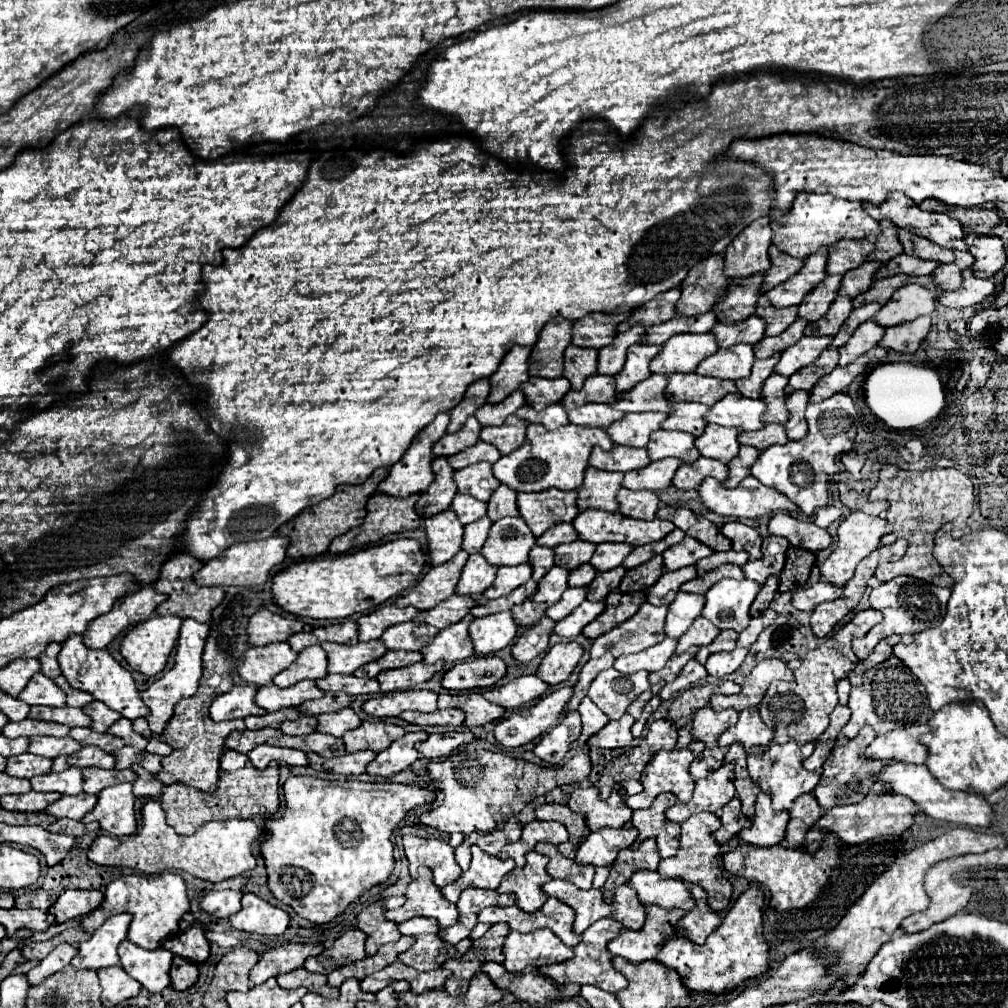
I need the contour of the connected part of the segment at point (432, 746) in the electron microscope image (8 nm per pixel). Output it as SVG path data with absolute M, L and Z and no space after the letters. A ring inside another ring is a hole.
M445 732L445 734L431 734L425 742L417 744L417 750L425 758L441 758L451 754L455 748L473 742L475 736L471 732Z

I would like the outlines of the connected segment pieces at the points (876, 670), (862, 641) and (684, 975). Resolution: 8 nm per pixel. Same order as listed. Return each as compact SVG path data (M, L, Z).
M895 656L889 660L869 668L863 674L863 684L859 688L851 688L849 696L849 708L851 708L851 720L841 730L845 738L855 738L857 732L863 726L871 726L877 734L885 734L893 728L913 726L913 724L927 724L933 710L929 708L929 698L925 692L925 686L917 676Z
M897 576L889 582L881 582L877 588L871 590L869 602L871 602L871 608L875 608L883 614L883 622L873 626L863 638L853 640L855 656L859 660L865 660L871 654L871 650L875 648L875 644L891 634L905 634L905 632L915 634L915 632L921 632L927 628L935 628L937 624L941 624L941 620L945 616L945 606L947 606L949 596L951 596L949 588L939 588L929 582L911 578L911 576Z
M759 888L745 890L723 916L721 926L707 938L705 944L695 944L685 936L673 936L657 952L655 960L677 970L685 988L695 992L729 992L749 978L757 978L769 968L769 948L763 938L763 892Z

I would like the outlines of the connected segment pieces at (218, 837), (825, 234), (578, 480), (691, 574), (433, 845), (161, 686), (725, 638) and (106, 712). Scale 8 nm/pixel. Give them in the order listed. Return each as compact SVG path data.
M149 800L143 806L143 826L139 834L131 836L99 836L89 848L89 860L103 866L127 866L145 874L159 874L165 870L185 870L201 880L221 882L231 876L243 874L255 868L255 856L251 846L263 832L253 820L227 820L227 822L207 822L203 824L203 834L181 836L167 822L161 802Z
M801 192L793 200L793 208L785 220L773 220L773 244L779 246L783 252L795 258L807 258L809 254L817 252L821 246L833 246L839 240L863 240L869 234L879 232L879 222L873 220L861 202L851 202L843 198L835 198L831 194L813 194Z
M529 424L523 446L511 454L501 456L493 464L493 474L499 482L513 486L513 490L517 492L541 492L545 488L577 490L583 484L593 446L601 446L603 450L613 448L613 440L609 438L605 428L567 424L551 432L539 424Z
M685 566L681 570L673 570L673 572L665 572L661 576L661 580L657 580L657 584L653 584L655 588L649 590L647 594L647 602L659 606L659 604L671 604L681 588L681 584L689 582L697 578L697 570L695 566Z
M405 834L403 848L409 860L411 876L417 876L419 866L427 866L431 868L433 880L439 888L455 882L461 876L461 868L453 856L453 848L443 840Z
M185 618L181 624L181 632L179 632L179 642L177 642L177 656L175 656L175 666L163 674L159 680L155 680L143 694L143 702L149 706L151 714L147 716L149 728L155 734L161 734L165 730L165 726L169 724L171 716L173 716L173 708L175 704L185 698L185 696L193 696L199 688L199 680L203 676L203 666L201 666L201 654L203 654L203 646L205 646L205 638L207 638L209 626L201 624L193 618Z
M721 630L719 636L717 636L717 640L713 640L713 644L701 648L701 650L697 652L695 658L697 658L701 664L705 664L707 658L709 658L711 654L715 654L715 652L723 652L723 650L733 650L733 648L735 648L735 640L737 640L737 636L739 636L739 634L737 634L735 630Z
M93 700L91 704L87 704L87 706L85 706L85 712L89 712L89 716L91 716L91 720L93 720L91 728L93 728L95 732L107 732L109 726L115 724L115 722L121 718L119 712L111 710L105 702L99 702L99 700Z

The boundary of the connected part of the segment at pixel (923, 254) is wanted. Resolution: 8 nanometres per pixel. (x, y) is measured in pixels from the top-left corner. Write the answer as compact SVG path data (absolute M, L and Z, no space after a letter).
M899 230L899 240L905 248L905 254L911 254L911 256L917 256L917 258L923 258L923 260L935 260L939 264L951 264L955 260L953 250L941 248L941 246L913 234L913 232Z

